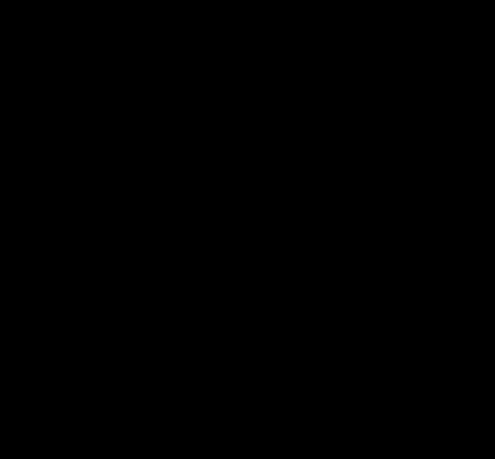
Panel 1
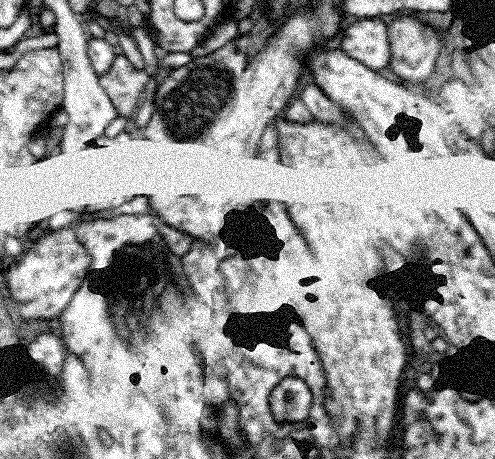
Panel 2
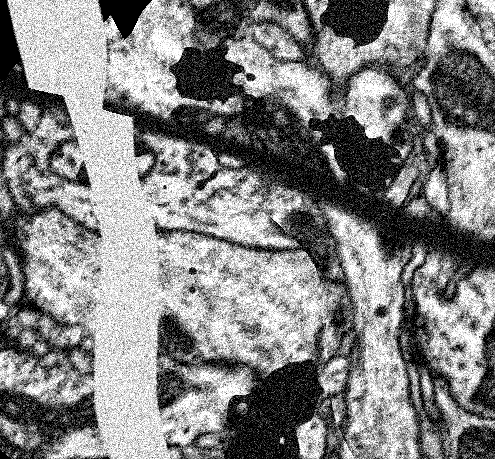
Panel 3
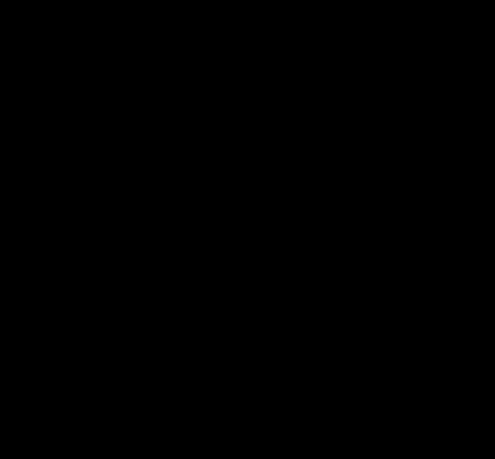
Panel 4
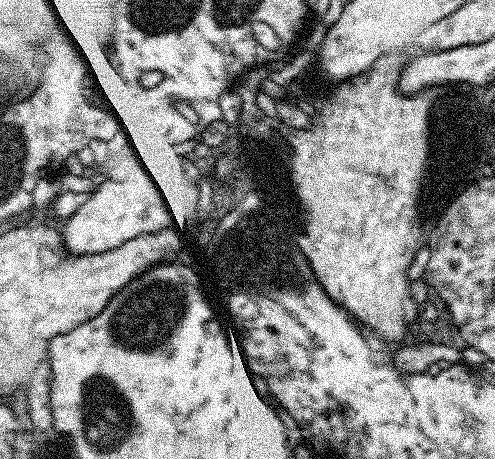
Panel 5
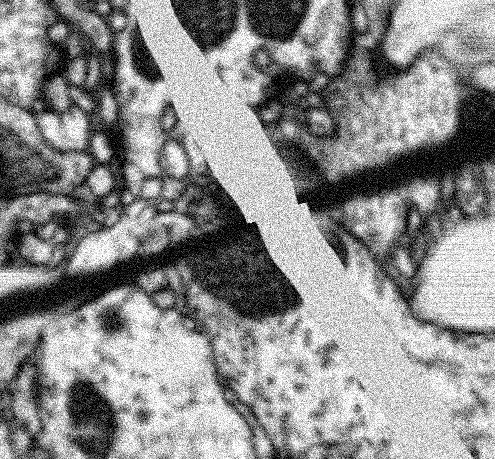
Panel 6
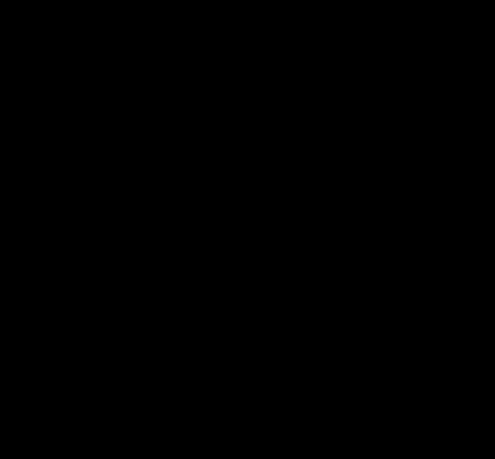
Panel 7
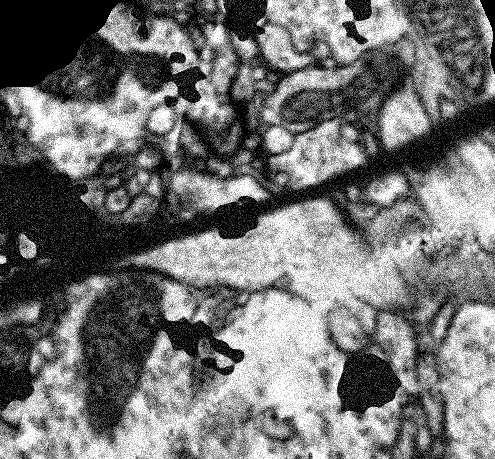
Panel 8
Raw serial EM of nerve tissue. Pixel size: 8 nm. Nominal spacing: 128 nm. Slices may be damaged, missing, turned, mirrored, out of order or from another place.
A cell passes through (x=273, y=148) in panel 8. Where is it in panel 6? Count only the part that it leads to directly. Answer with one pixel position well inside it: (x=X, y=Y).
(x=100, y=183)

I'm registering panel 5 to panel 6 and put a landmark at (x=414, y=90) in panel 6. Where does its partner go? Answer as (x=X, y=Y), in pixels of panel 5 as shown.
(x=388, y=68)

